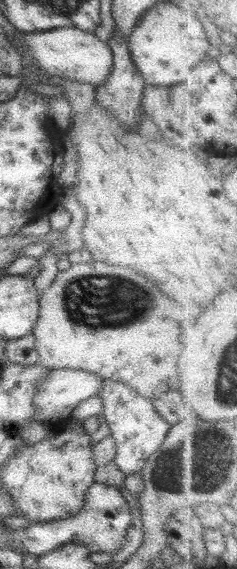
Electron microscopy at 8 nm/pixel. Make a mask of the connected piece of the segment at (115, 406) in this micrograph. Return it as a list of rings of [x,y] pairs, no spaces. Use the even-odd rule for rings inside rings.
[[[102,379],[102,389],[98,391],[98,398],[102,400],[104,415],[110,428],[110,436],[116,442],[116,456],[114,464],[124,472],[124,475],[141,472],[146,459],[154,454],[166,438],[166,433],[172,425],[172,415],[168,409],[159,403],[154,403],[128,387],[127,384]]]

